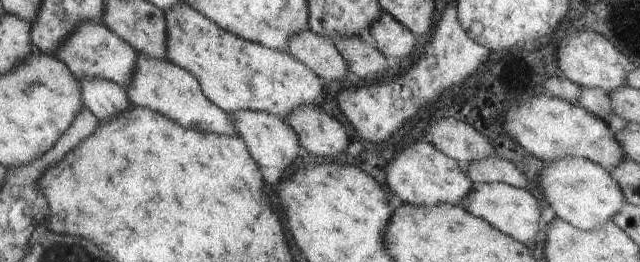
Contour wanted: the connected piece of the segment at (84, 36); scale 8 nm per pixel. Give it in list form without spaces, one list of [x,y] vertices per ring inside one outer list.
[[[86,21],[78,25],[55,54],[58,60],[71,68],[78,80],[84,77],[96,77],[114,81],[124,88],[133,81],[138,56],[137,50],[127,40],[110,30],[110,27],[96,21]]]

